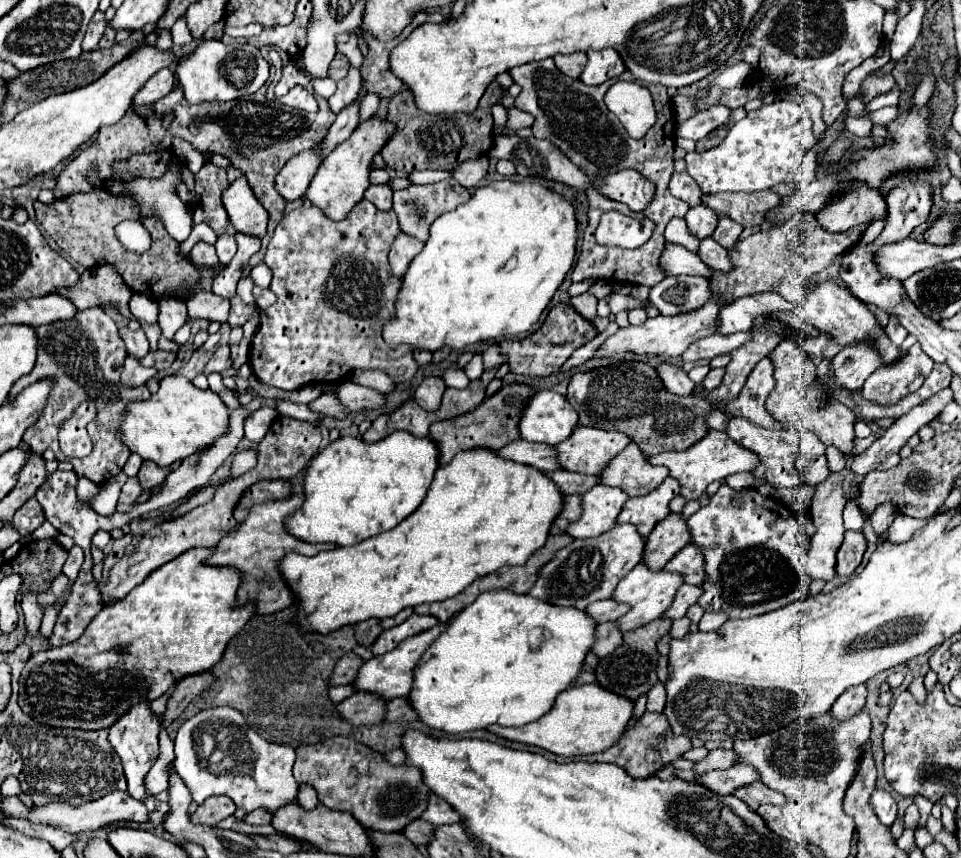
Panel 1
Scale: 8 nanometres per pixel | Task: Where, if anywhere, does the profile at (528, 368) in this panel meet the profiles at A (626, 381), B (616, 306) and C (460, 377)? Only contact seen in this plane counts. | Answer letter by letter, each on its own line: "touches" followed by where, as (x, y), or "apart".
A: apart
B: apart
C: apart

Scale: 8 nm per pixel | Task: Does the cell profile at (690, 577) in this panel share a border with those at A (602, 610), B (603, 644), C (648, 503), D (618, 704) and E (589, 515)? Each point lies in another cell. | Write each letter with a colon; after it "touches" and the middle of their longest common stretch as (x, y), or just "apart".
A: apart
B: apart
C: apart
D: apart
E: apart

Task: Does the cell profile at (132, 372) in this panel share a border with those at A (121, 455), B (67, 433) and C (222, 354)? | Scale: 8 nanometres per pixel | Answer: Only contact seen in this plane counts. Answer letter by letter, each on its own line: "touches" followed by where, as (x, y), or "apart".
A: touches (125, 383)
B: apart
C: apart

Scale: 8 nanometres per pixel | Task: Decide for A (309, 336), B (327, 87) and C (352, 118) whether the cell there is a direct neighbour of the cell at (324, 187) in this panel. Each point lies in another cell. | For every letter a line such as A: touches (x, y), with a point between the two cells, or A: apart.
A: touches (333, 219)
B: apart
C: touches (341, 142)

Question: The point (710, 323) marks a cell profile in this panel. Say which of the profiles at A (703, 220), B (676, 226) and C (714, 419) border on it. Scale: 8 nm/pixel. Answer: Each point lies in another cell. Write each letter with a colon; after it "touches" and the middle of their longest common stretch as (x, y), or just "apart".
A: apart
B: apart
C: apart

